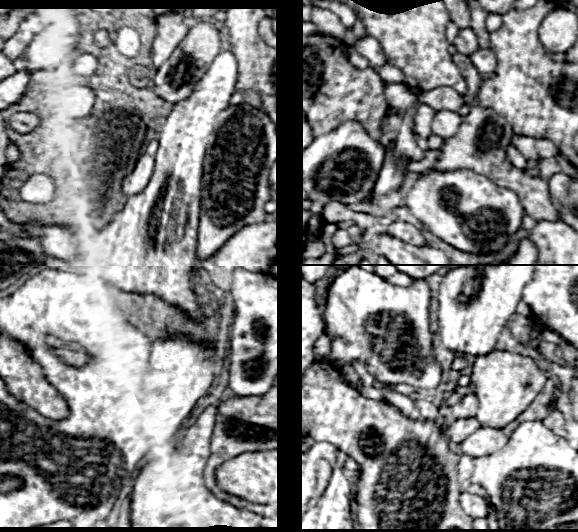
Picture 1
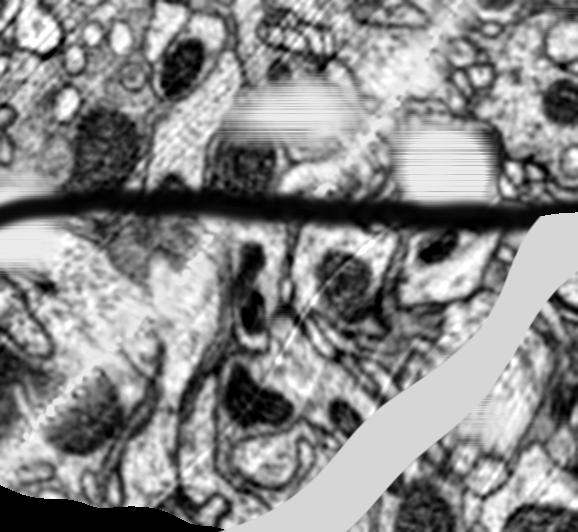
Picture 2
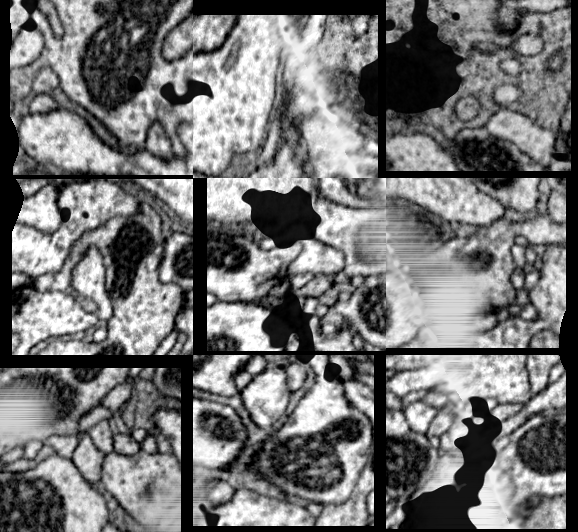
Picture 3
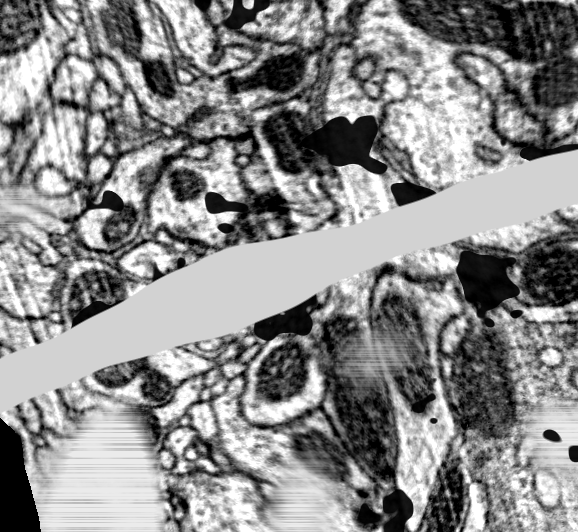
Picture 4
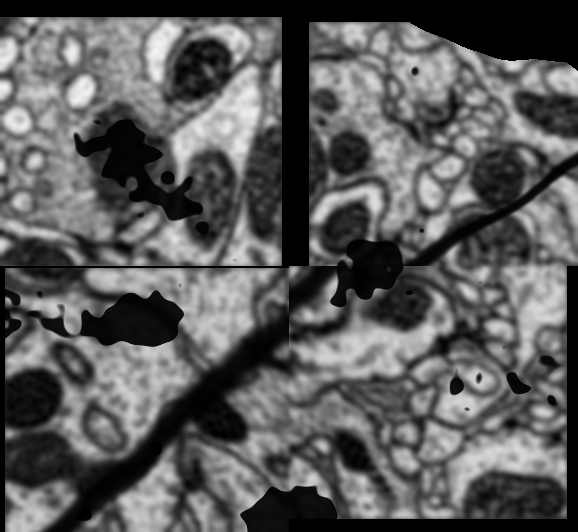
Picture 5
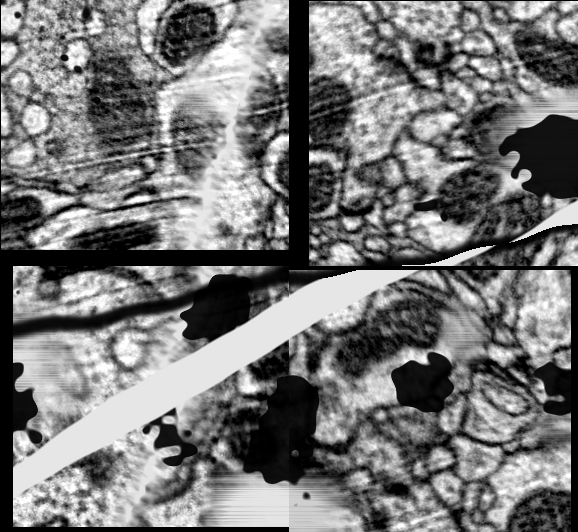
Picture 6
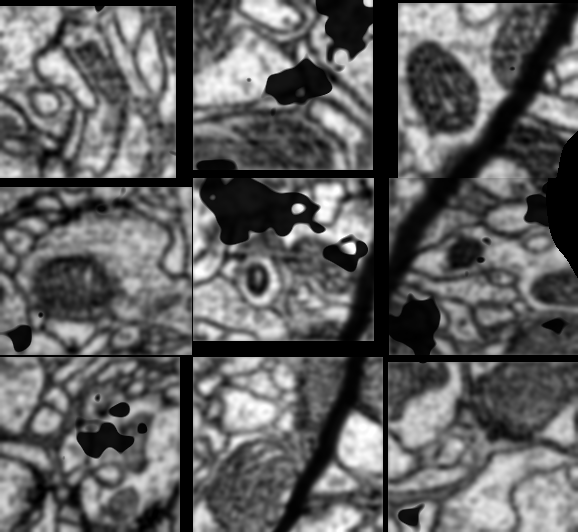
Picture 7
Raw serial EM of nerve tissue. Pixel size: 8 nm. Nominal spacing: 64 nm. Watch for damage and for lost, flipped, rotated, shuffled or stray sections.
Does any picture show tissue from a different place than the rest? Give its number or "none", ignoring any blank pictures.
7

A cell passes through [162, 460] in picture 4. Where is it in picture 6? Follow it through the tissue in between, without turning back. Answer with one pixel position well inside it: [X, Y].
[460, 96]

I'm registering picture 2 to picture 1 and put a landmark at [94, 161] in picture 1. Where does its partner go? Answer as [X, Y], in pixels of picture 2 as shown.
[78, 182]

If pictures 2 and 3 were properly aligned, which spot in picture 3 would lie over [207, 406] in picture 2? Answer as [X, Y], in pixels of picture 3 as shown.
[128, 209]

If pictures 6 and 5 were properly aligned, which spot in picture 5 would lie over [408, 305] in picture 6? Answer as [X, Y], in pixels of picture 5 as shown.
[388, 295]

